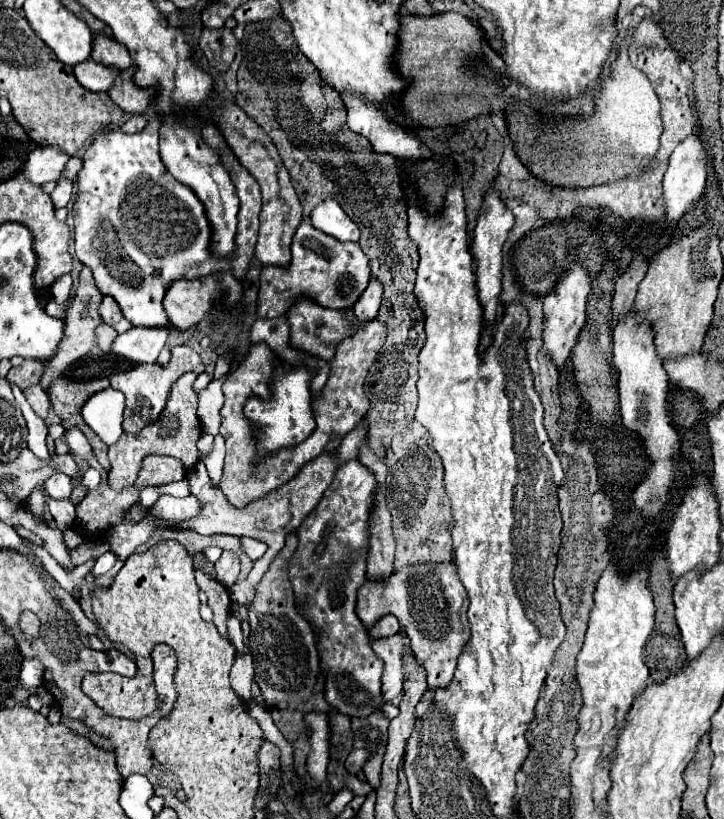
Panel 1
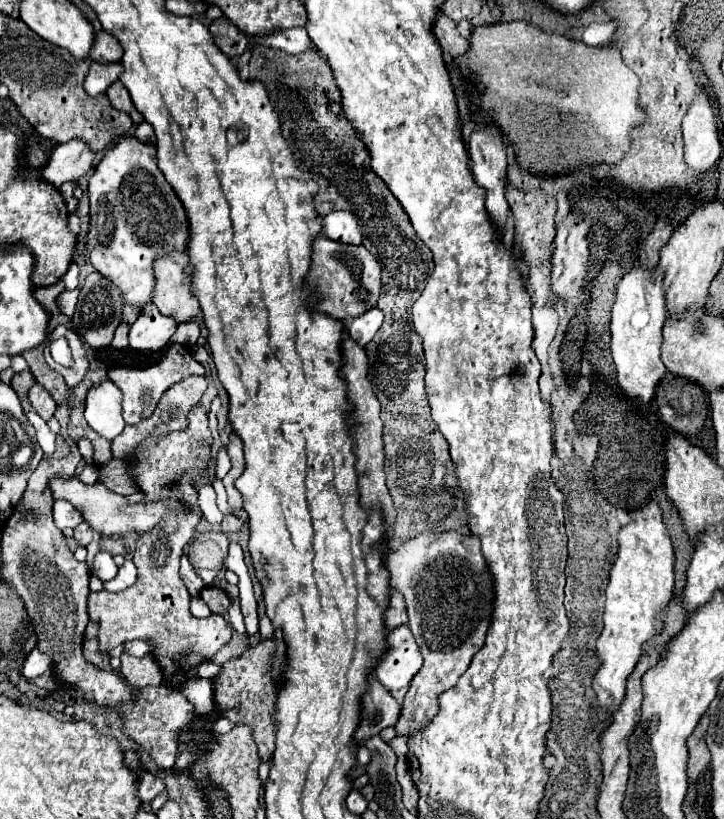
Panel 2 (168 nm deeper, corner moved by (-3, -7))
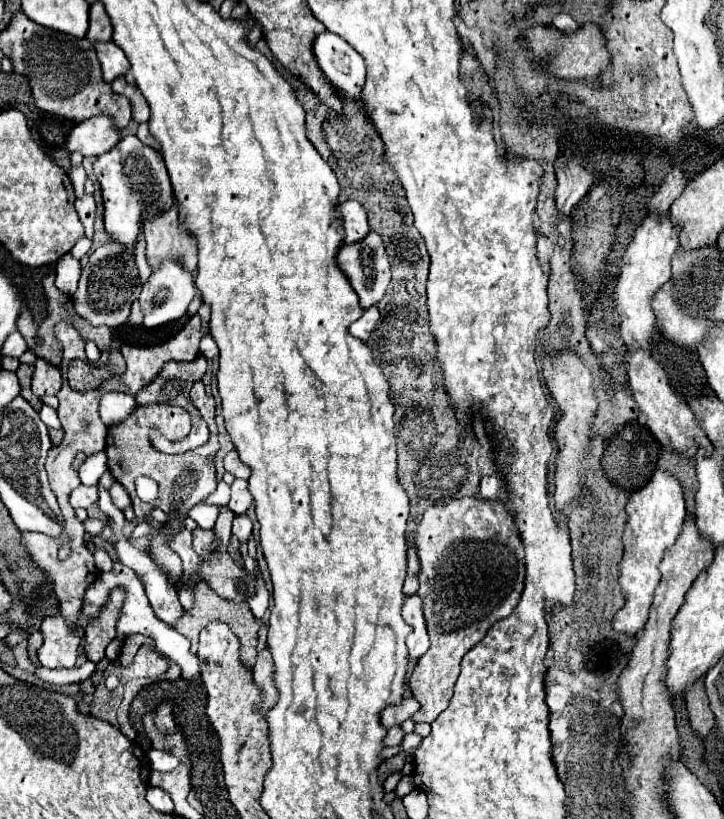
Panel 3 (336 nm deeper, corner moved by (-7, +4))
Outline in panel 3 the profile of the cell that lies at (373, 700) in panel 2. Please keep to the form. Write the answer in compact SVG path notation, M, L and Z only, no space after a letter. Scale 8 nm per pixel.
M406 697L400 705L388 705L384 711L382 711L382 727L386 727L386 729L390 729L390 727L394 727L394 725L400 725L402 721L406 721L406 719L410 719L410 715L412 713L416 713L418 711L418 701L414 699L414 697Z

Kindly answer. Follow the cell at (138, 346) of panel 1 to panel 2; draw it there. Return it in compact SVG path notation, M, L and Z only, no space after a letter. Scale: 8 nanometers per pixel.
M148 302L130 326L130 348L152 352L162 350L176 332L176 326L178 322L174 316L162 314L152 302Z

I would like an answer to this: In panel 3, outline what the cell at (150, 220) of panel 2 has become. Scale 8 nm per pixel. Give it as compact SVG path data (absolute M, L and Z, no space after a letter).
M136 135L122 137L112 151L100 155L94 161L94 175L102 187L106 233L110 241L124 243L126 247L136 247L144 229L144 215L162 215L174 203L174 191L162 155L144 145Z

